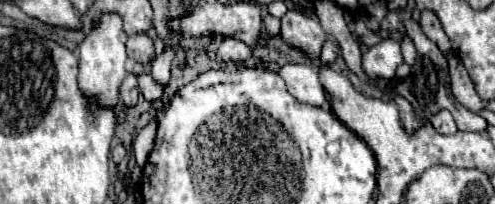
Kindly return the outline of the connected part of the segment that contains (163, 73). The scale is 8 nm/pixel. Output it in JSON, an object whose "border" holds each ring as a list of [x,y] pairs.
{"border":[[[169,47],[161,53],[161,57],[153,59],[153,69],[151,69],[151,77],[155,79],[157,85],[167,85],[169,83],[169,75],[171,75],[171,61],[175,57],[175,49]]]}

